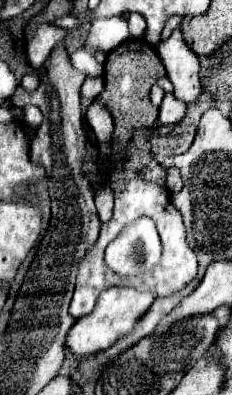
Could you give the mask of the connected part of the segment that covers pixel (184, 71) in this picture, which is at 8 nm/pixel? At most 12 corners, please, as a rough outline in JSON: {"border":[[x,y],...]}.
{"border":[[180,28],[156,50],[176,98],[186,104],[200,94],[198,56]]}

